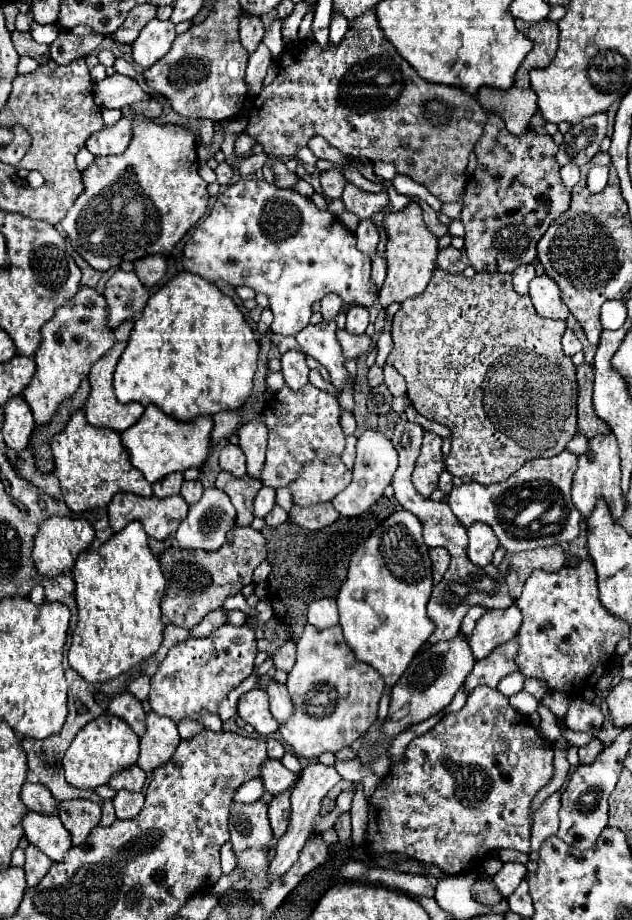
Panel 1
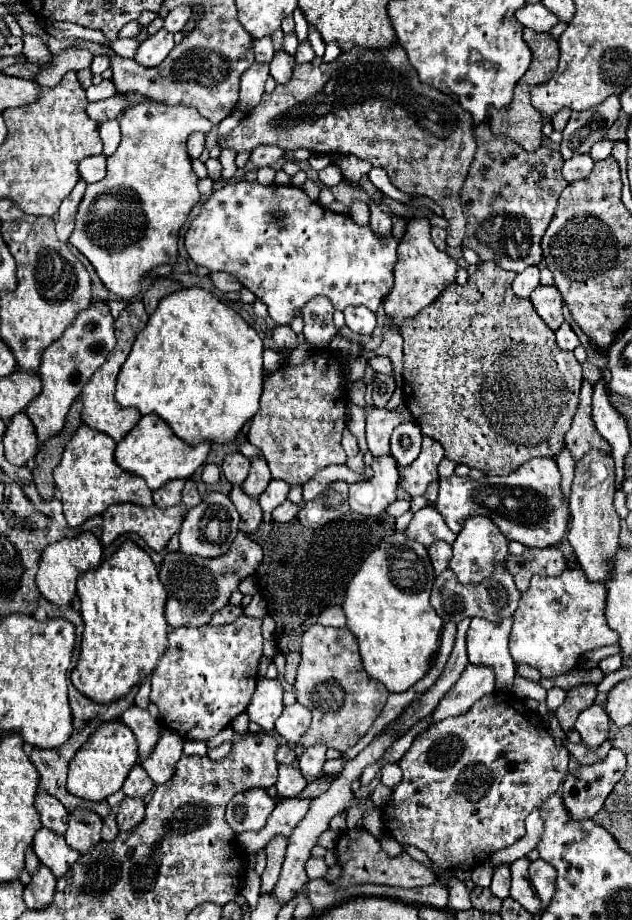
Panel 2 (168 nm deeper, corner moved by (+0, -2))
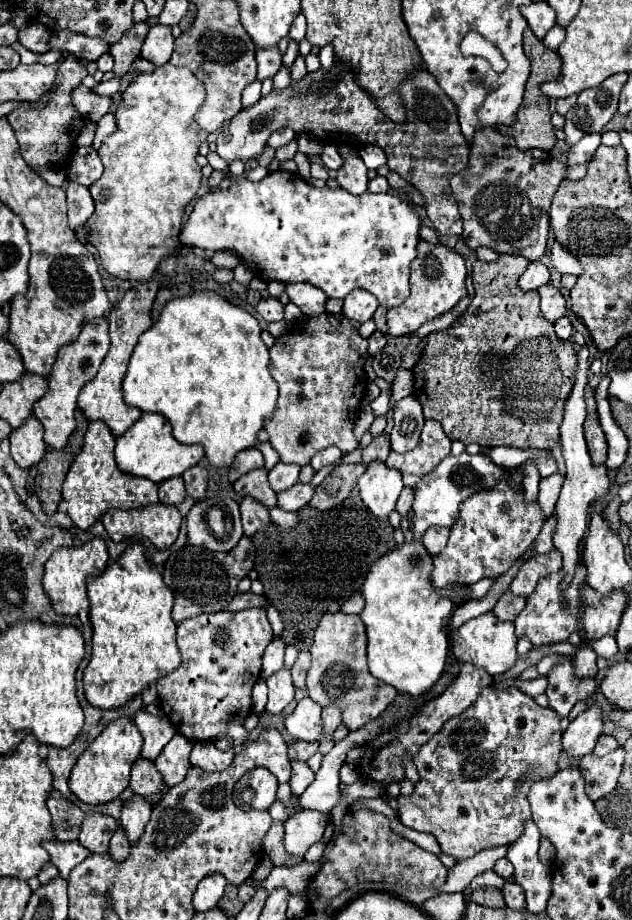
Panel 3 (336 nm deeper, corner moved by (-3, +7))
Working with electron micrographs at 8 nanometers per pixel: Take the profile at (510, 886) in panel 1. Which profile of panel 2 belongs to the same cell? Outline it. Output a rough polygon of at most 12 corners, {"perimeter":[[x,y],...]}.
{"perimeter":[[509,865],[495,867],[493,895],[509,897]]}

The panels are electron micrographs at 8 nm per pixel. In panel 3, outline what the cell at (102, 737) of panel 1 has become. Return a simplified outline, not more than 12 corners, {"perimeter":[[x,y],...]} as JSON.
{"perimeter":[[122,716],[78,758],[70,790],[116,800],[140,758],[142,734]]}

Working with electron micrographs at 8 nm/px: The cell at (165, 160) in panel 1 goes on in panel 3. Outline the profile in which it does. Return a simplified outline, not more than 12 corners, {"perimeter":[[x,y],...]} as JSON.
{"perimeter":[[138,74],[90,186],[102,268],[150,280],[200,186],[204,84]]}

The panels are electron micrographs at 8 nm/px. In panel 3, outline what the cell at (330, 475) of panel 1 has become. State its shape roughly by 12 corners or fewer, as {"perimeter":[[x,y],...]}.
{"perimeter":[[328,446],[310,460],[318,472],[338,464],[342,458],[338,446]]}

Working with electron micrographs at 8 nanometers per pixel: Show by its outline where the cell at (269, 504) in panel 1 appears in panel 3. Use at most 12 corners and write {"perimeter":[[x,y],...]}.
{"perimeter":[[278,462],[268,472],[274,492],[298,482],[300,466]]}

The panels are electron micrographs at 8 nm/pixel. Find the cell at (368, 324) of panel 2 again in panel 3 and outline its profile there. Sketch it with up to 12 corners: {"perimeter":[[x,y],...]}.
{"perimeter":[[364,290],[344,298],[342,314],[356,322],[374,316],[378,302]]}

